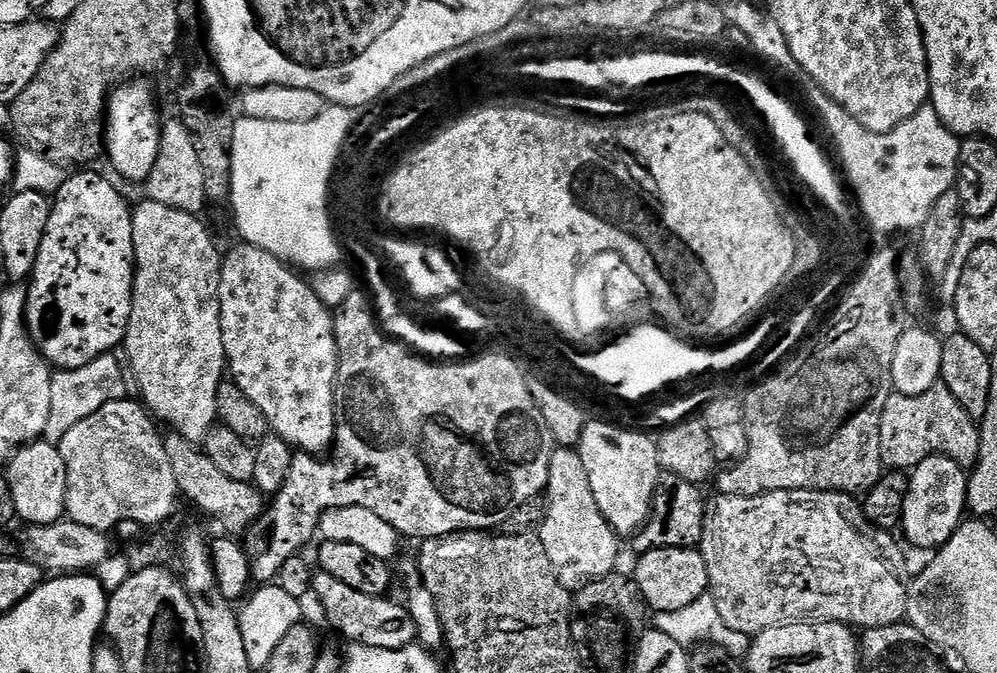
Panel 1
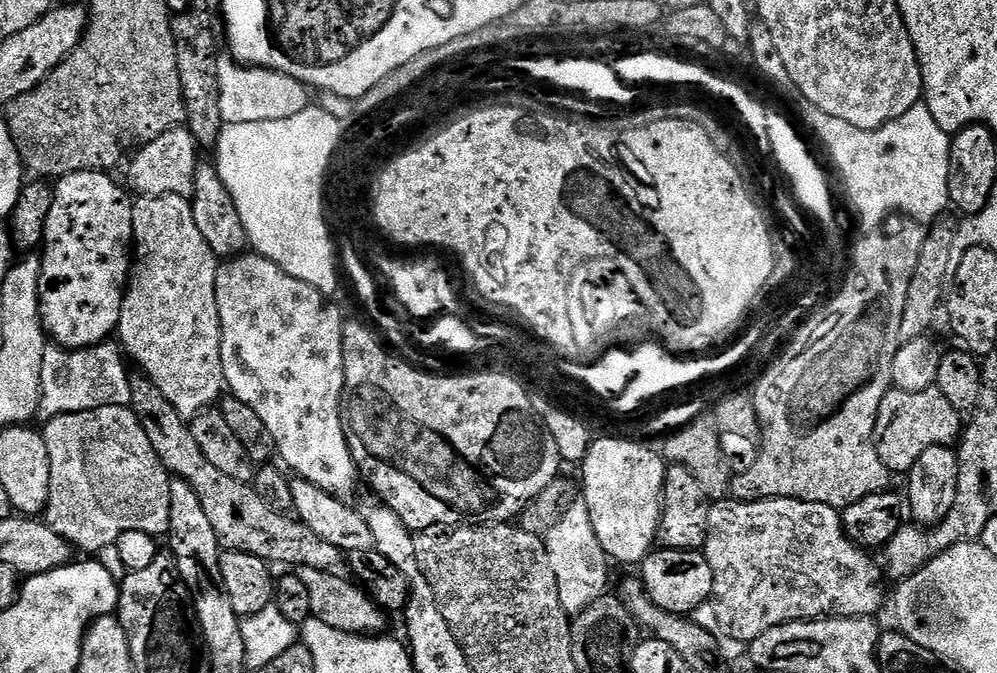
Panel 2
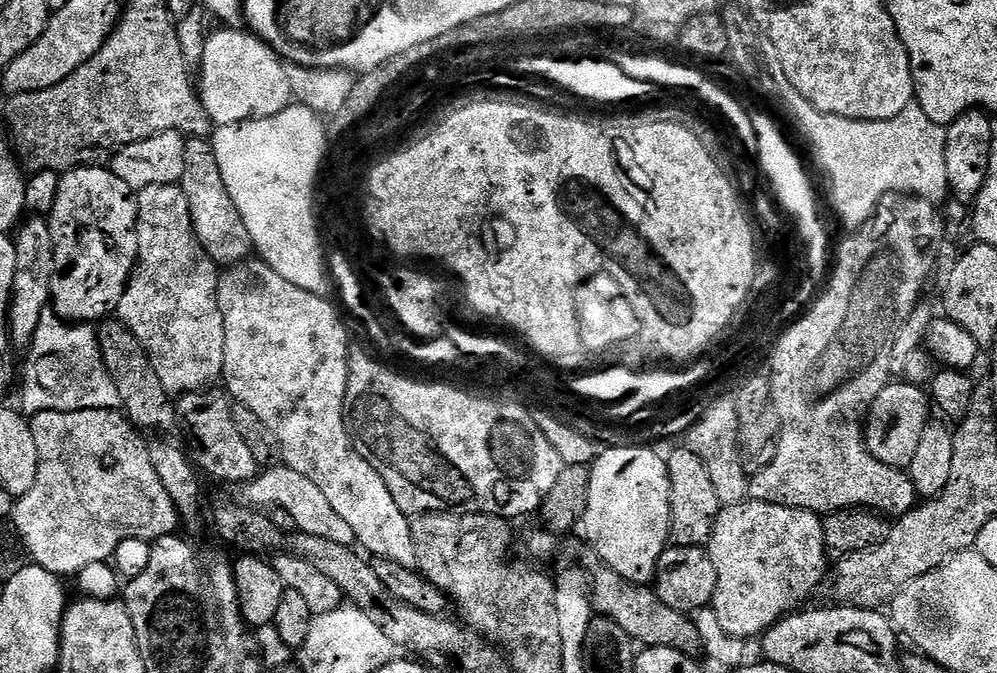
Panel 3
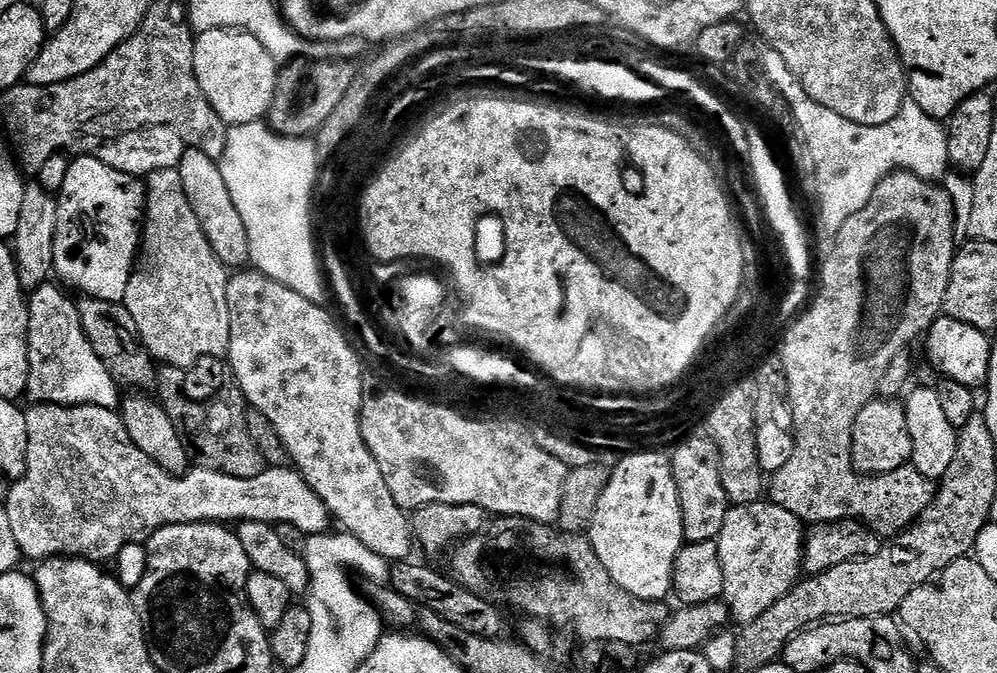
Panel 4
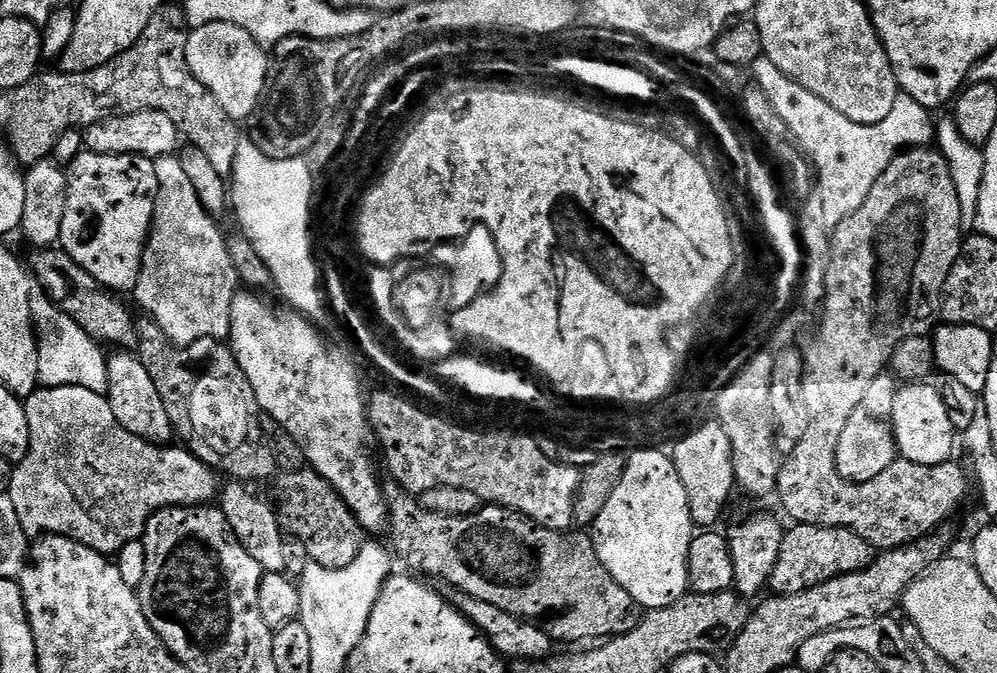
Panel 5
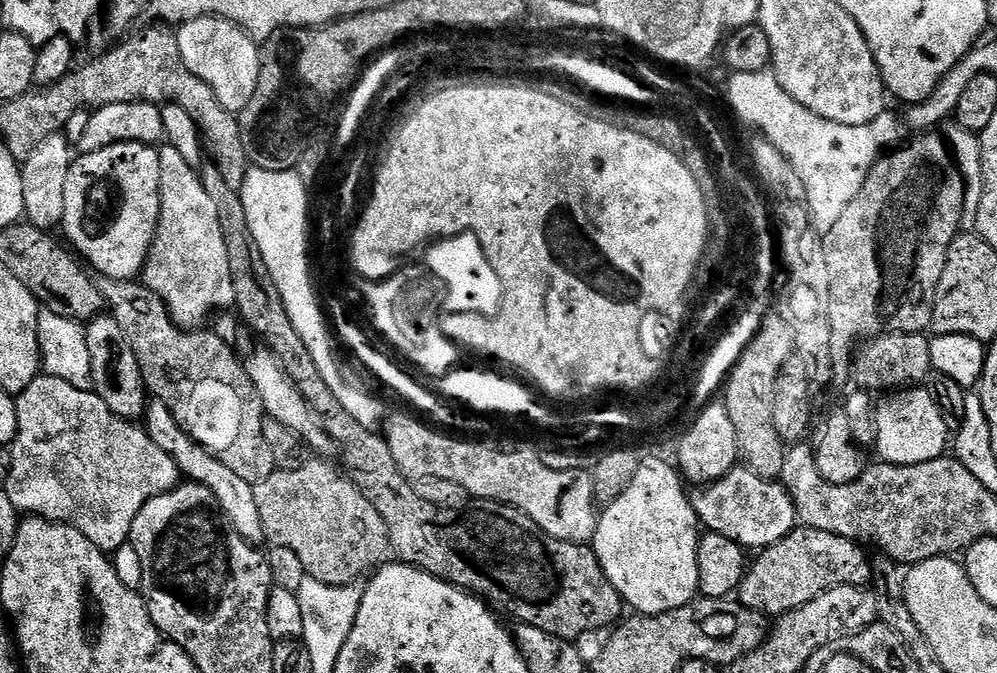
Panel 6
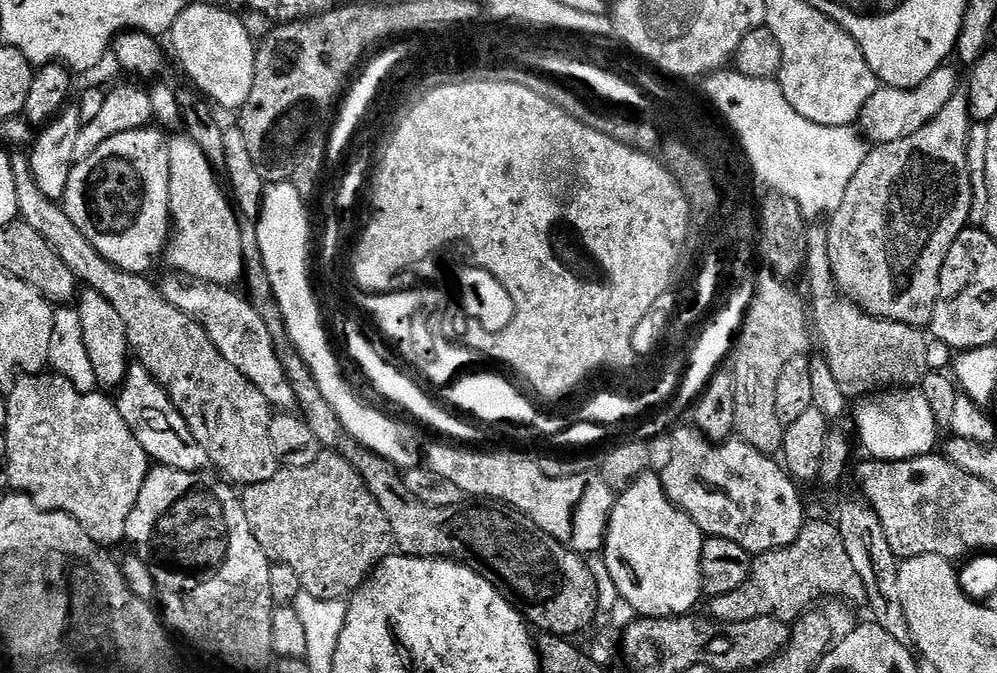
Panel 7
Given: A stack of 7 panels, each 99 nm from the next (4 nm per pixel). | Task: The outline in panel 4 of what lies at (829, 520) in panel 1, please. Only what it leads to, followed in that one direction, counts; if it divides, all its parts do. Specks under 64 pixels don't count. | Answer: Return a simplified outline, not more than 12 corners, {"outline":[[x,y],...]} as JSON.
{"outline":[[771,502],[729,507],[723,603],[754,622],[802,576],[806,532]]}

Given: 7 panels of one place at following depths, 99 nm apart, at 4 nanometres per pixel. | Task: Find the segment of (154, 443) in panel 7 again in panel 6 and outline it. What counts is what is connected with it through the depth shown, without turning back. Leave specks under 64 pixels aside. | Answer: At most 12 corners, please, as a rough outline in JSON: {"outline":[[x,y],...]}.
{"outline":[[165,404],[146,431],[236,528],[262,529],[254,485],[197,444]]}

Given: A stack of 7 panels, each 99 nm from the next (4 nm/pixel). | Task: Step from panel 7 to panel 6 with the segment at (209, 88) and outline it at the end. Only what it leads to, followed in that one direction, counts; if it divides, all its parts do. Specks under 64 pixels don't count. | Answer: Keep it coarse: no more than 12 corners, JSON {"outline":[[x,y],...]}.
{"outline":[[200,16],[175,33],[180,60],[239,114],[261,49],[236,24]]}

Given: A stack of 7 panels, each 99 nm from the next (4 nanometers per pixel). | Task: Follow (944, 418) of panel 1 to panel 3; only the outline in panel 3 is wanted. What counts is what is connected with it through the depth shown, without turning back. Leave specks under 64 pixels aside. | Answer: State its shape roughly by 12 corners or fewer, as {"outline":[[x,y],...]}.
{"outline":[[887,384],[864,425],[880,464],[911,469],[934,412],[921,385]]}

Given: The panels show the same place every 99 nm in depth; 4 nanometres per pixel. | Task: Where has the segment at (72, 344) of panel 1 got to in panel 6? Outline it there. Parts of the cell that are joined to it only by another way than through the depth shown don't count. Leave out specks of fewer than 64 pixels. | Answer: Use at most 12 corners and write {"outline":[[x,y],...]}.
{"outline":[[85,152],[62,230],[108,280],[143,273],[160,217],[160,153]]}

